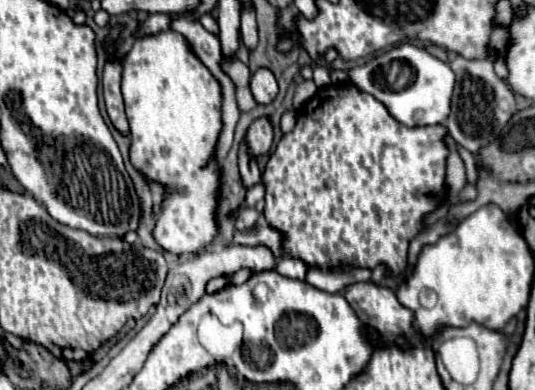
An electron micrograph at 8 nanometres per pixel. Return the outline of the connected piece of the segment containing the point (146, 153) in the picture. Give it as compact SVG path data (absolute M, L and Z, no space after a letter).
M167 30L167 32L159 32L159 34L153 34L153 36L145 36L141 40L137 40L133 44L133 48L127 52L125 56L125 62L123 62L123 82L121 82L121 90L123 90L123 98L125 98L125 112L127 112L127 118L129 118L129 126L131 126L131 162L133 166L147 178L147 180L157 180L169 188L173 188L173 192L169 192L165 198L163 198L163 208L161 212L157 214L157 224L155 224L155 240L167 250L167 252L173 252L173 254L195 254L199 248L207 246L207 242L211 242L215 236L217 236L217 228L215 228L215 220L213 220L213 214L215 214L215 204L217 204L217 190L219 190L219 172L217 172L217 166L211 162L211 154L215 150L215 144L217 144L217 138L219 138L219 132L221 132L221 86L219 82L215 80L215 76L207 70L207 66L191 52L187 40L179 34L179 32L173 32L173 30Z

